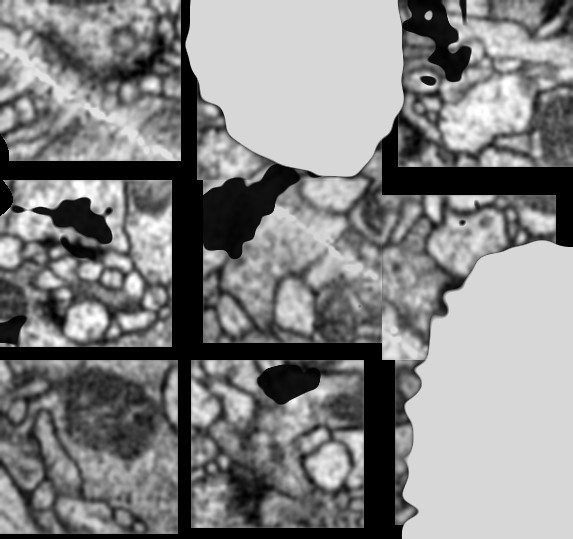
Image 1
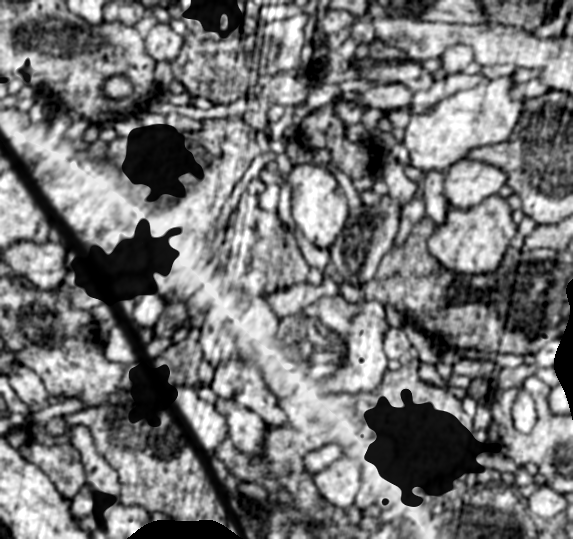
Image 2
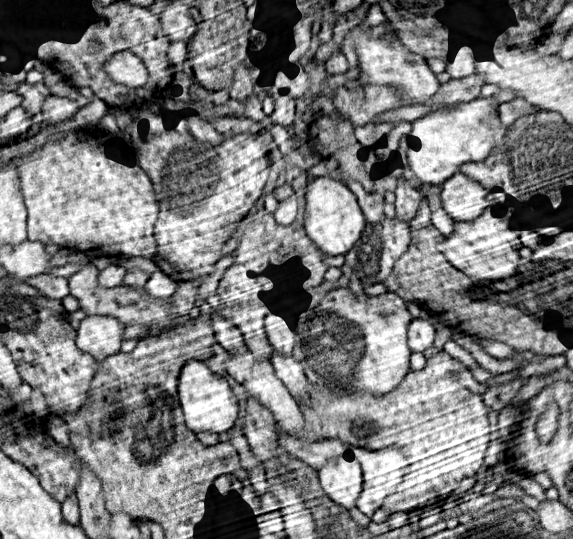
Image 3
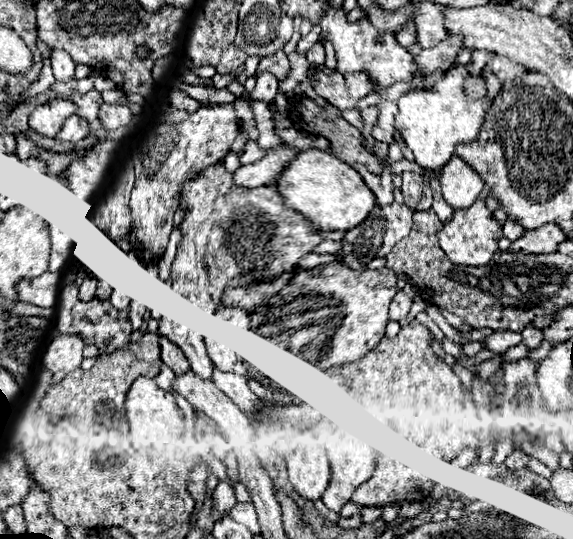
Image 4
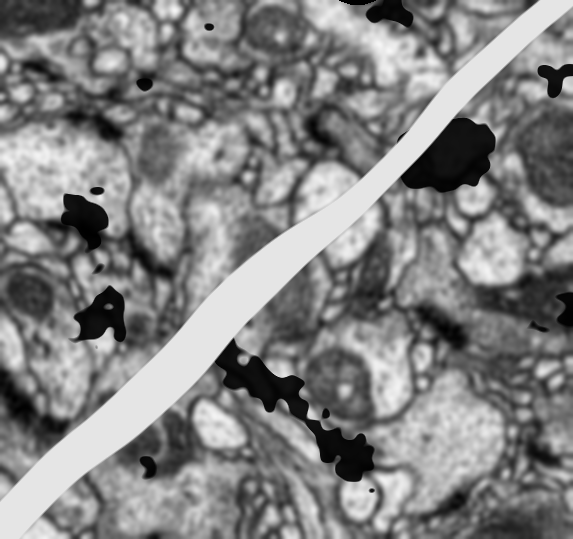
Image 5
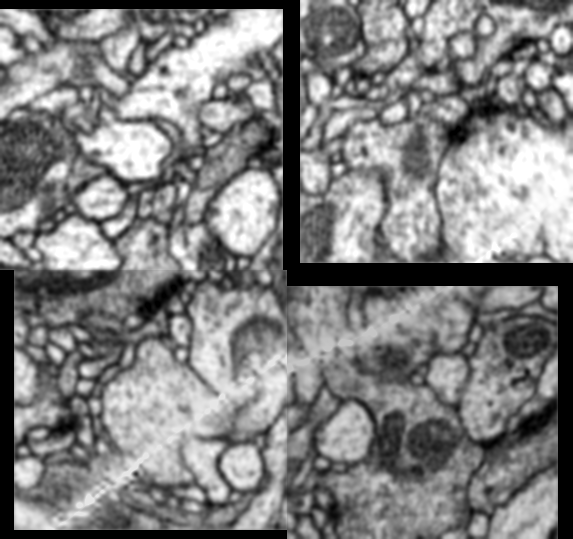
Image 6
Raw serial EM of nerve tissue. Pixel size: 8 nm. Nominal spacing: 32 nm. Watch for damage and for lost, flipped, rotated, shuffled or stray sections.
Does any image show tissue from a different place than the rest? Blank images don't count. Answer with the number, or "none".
none

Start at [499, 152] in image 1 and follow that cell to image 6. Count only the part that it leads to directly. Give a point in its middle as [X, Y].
[100, 199]

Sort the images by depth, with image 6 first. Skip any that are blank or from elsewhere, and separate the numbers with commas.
6, 5, 4, 3, 2, 1

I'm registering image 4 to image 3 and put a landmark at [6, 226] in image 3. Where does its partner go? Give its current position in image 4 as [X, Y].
[28, 257]

